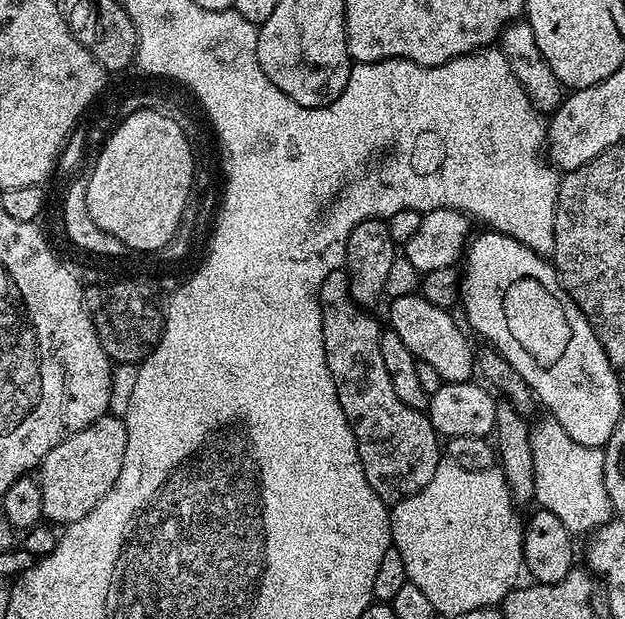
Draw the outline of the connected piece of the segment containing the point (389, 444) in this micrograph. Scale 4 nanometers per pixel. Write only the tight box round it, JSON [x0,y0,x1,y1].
[317,269,443,504]

